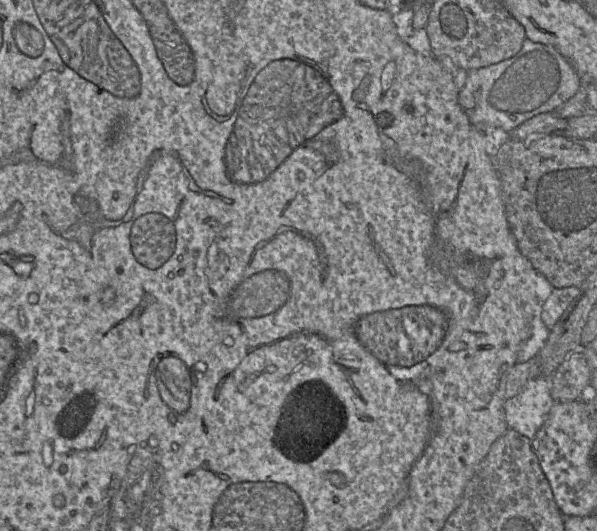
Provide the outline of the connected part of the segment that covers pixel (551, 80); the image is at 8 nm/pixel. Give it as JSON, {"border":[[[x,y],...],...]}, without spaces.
{"border":[[[527,37],[515,56],[467,71],[458,102],[471,124],[483,133],[493,127],[511,132],[536,115],[553,112],[573,97],[581,86],[579,75],[558,50]]]}

